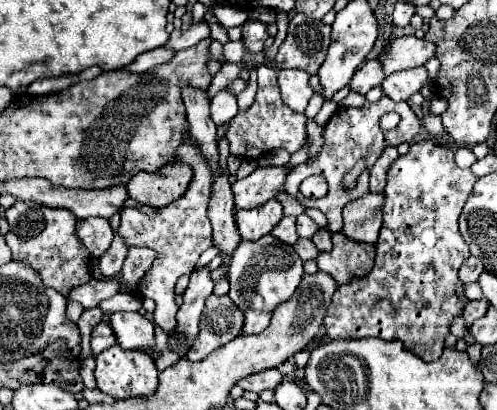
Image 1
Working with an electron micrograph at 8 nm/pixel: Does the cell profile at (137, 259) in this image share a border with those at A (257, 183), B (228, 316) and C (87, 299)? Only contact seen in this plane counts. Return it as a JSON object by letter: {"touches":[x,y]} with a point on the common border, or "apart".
{"A":"apart","B":"apart","C":{"touches":[121,284]}}

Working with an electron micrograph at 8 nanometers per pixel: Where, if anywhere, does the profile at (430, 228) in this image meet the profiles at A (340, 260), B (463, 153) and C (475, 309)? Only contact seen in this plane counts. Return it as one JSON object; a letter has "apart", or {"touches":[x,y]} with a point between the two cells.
{"A":{"touches":[366,273]},"B":{"touches":[456,164]},"C":{"touches":[464,307]}}

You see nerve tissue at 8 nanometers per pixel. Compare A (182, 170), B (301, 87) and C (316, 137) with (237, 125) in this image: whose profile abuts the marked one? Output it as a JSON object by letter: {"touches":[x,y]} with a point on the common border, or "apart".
{"A":"apart","B":{"touches":[282,99]},"C":{"touches":[305,127]}}

